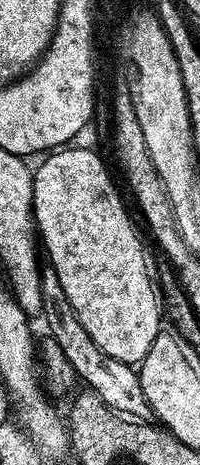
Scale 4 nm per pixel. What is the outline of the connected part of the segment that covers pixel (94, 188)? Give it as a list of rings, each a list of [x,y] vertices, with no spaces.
[[[68,145],[51,152],[39,160],[40,168],[35,168],[32,177],[35,230],[39,242],[44,242],[42,251],[48,254],[47,262],[58,275],[67,300],[73,306],[82,328],[93,338],[94,345],[120,362],[139,365],[162,331],[160,303],[156,300],[157,288],[150,274],[150,259],[148,261],[144,256],[140,235],[120,200],[120,191],[107,165],[90,148],[76,146]]]

